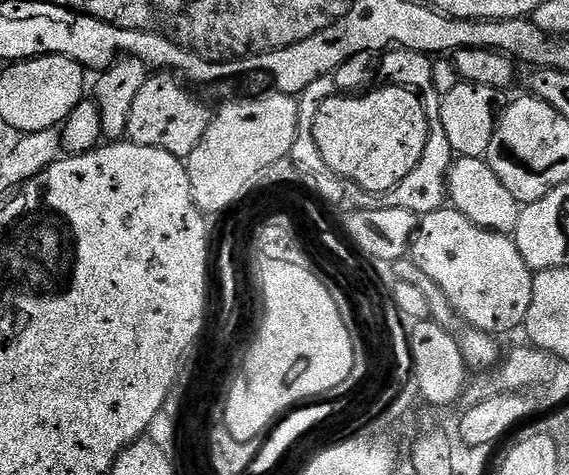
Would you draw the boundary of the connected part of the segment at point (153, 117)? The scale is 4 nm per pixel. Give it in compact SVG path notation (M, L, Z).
M166 70L159 71L157 74L147 75L144 86L140 86L140 91L136 93L136 98L132 102L132 114L128 114L126 136L129 143L152 146L156 150L164 150L173 156L185 158L192 154L192 150L196 150L196 146L200 146L200 142L210 125L212 112L211 109L205 108L207 105L201 99L198 101L188 89L181 88L170 76L173 75Z

